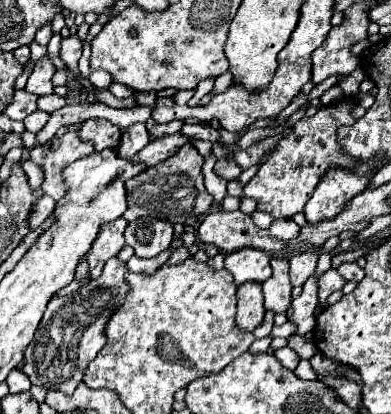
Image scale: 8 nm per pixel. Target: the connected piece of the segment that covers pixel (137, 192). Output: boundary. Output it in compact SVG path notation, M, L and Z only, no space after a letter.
M187 143L175 155L159 163L159 167L151 167L139 173L131 181L127 181L129 209L125 211L123 217L127 221L133 221L137 217L151 215L175 225L175 223L185 223L189 215L205 215L213 205L213 197L207 193L203 185L201 167L203 167L203 157L191 143Z

